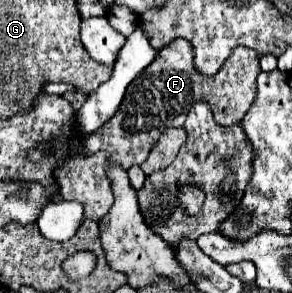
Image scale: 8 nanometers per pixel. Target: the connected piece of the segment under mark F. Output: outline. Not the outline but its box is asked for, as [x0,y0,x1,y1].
[56,39,260,221]

